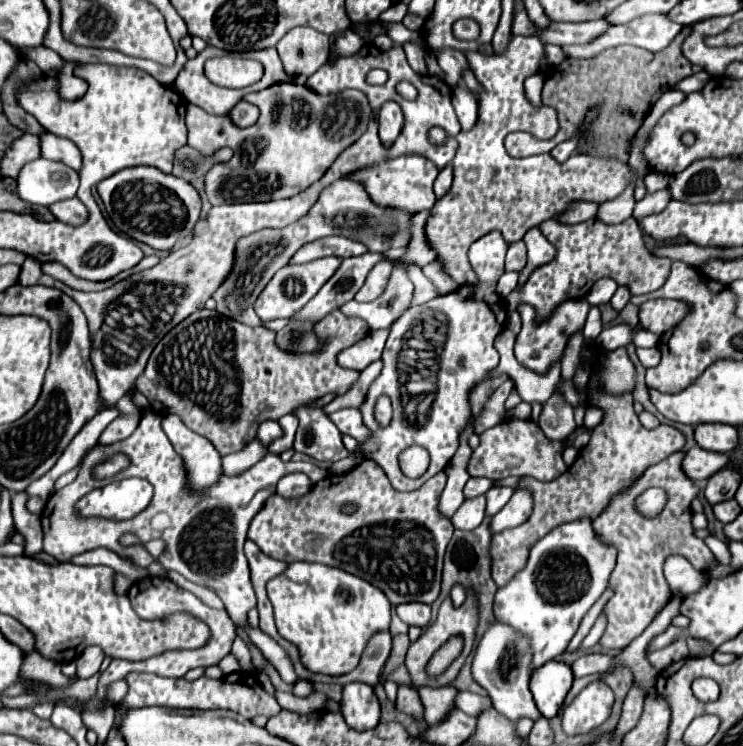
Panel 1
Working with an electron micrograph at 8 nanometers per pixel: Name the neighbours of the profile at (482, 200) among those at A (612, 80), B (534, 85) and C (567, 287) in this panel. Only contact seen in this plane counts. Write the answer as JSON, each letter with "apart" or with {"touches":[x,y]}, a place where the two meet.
{"A":{"touches":[557,119]},"B":{"touches":[525,91]},"C":{"touches":[545,218]}}

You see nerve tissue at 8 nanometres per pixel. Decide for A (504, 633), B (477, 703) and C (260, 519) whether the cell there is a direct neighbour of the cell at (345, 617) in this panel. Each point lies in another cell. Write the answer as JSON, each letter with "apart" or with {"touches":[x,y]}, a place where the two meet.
{"A":"apart","B":"apart","C":{"touches":[349,573]}}

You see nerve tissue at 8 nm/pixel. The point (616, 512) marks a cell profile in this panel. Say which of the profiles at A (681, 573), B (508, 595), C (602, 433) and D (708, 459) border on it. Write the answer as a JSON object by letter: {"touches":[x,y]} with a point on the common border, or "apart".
{"A":{"touches":[689,563]},"B":{"touches":[609,543]},"C":{"touches":[633,481]},"D":{"touches":[685,472]}}

